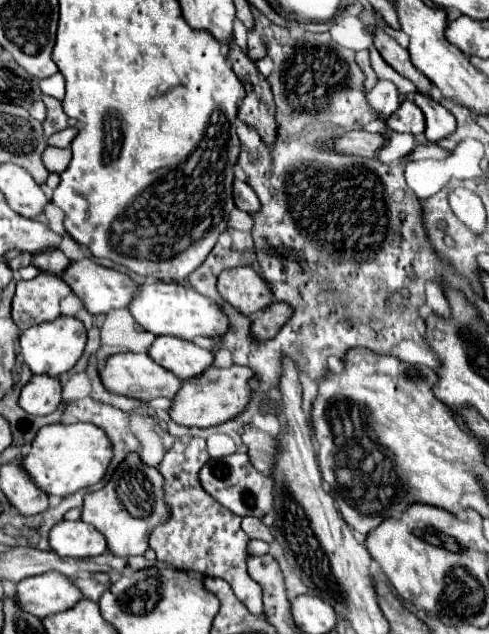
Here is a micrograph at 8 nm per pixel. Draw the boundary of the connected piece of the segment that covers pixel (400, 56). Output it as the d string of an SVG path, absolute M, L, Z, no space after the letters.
M376 29L374 31L374 47L380 51L380 55L384 57L384 61L394 67L402 77L410 79L420 93L428 95L432 83L410 63L410 55L406 49L402 49L394 37L390 37L390 33L386 29Z

